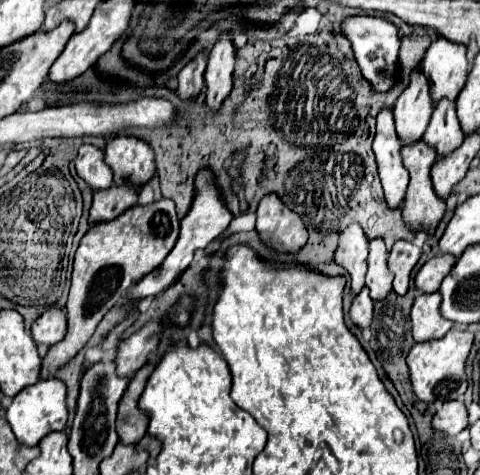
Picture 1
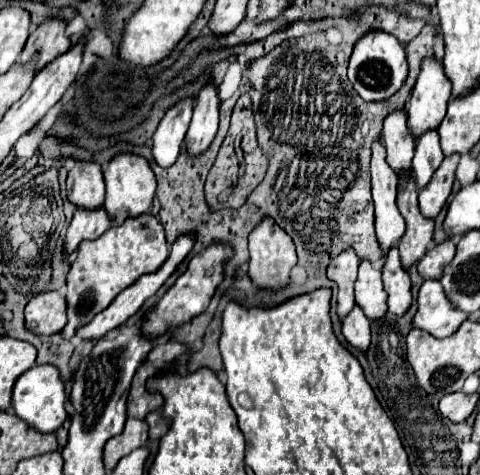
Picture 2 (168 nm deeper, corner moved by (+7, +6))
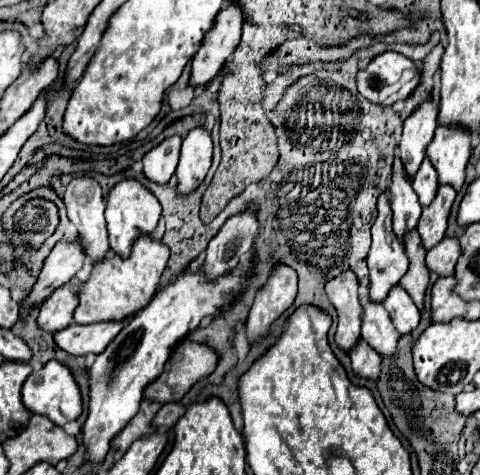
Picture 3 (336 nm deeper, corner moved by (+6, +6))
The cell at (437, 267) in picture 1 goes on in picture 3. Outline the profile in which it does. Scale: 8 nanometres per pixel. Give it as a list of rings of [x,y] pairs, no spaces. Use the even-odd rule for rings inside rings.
[[[446,236],[426,254],[426,266],[438,276],[454,276],[454,266],[460,256],[460,244],[456,236]]]

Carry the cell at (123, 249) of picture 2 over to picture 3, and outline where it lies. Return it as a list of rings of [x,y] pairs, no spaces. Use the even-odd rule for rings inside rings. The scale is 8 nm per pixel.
[[[140,236],[134,242],[134,250],[130,258],[122,260],[120,256],[110,256],[102,264],[92,268],[90,280],[80,290],[80,304],[74,312],[76,324],[96,324],[96,322],[122,322],[142,310],[156,294],[160,276],[166,268],[170,250],[162,246],[162,242],[154,242],[150,236]]]

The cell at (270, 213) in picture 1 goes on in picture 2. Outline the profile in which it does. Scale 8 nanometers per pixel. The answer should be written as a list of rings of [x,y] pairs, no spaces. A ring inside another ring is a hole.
[[[267,216],[249,234],[249,276],[257,286],[279,288],[289,282],[289,272],[297,264],[295,246],[289,234]]]

